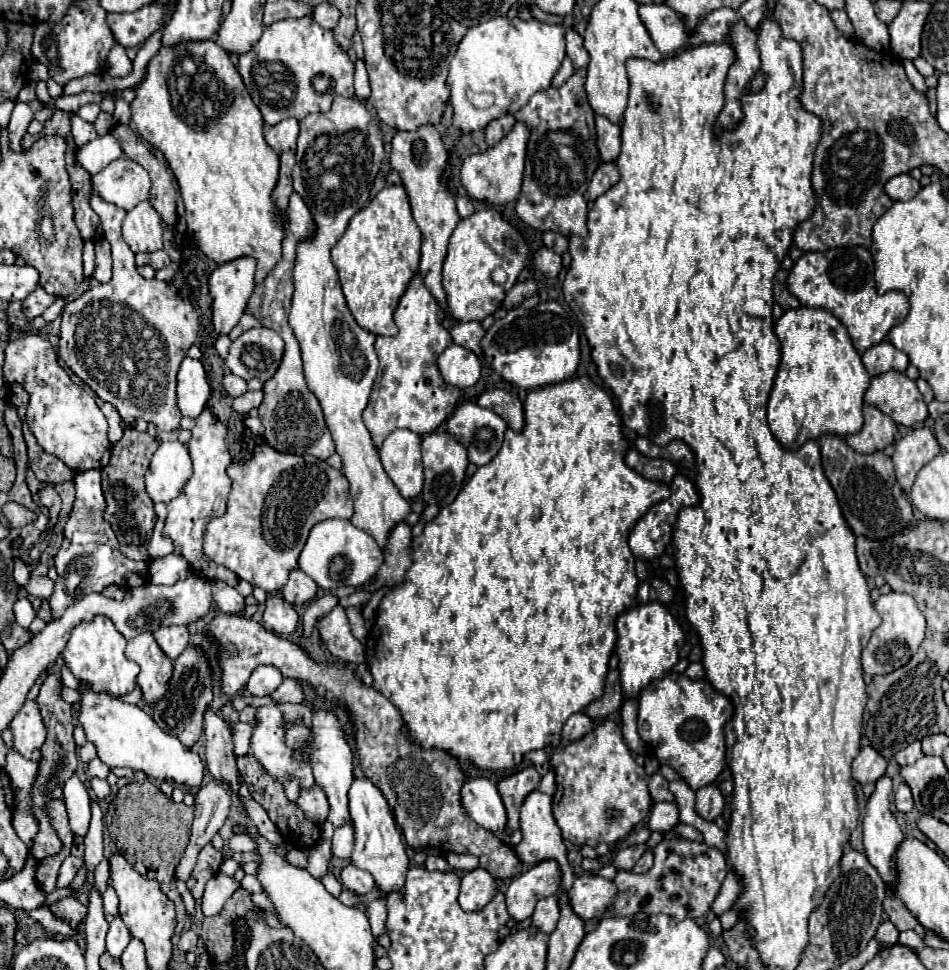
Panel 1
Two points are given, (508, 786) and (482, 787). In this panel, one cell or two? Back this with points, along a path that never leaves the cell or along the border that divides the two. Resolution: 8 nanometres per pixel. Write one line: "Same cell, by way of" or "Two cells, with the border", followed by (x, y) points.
Two cells, with the border (496, 785), (497, 789), (499, 790), (499, 795), (503, 800), (503, 805), (506, 809), (507, 824), (505, 825), (505, 829), (510, 836)

